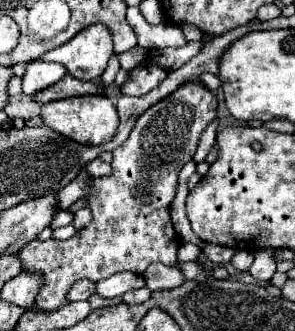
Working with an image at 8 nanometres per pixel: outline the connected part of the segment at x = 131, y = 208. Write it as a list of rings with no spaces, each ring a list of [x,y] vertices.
[[[186,81],[182,83],[174,93],[170,93],[166,99],[160,99],[152,107],[148,107],[136,121],[134,129],[130,131],[128,139],[118,145],[112,155],[112,169],[114,173],[96,179],[94,195],[90,197],[92,207],[92,223],[84,229],[80,229],[74,237],[66,241],[48,239],[48,241],[30,241],[20,251],[22,267],[28,271],[40,271],[44,275],[44,283],[40,287],[40,293],[36,295],[36,307],[42,311],[56,311],[66,303],[66,295],[70,287],[80,279],[90,279],[94,283],[118,273],[118,271],[132,271],[142,275],[150,263],[164,263],[174,265],[176,253],[180,247],[180,239],[172,227],[170,221],[170,203],[176,195],[178,185],[178,173],[186,161],[190,161],[196,153],[198,137],[202,129],[216,117],[216,93],[212,93],[202,81]]]

